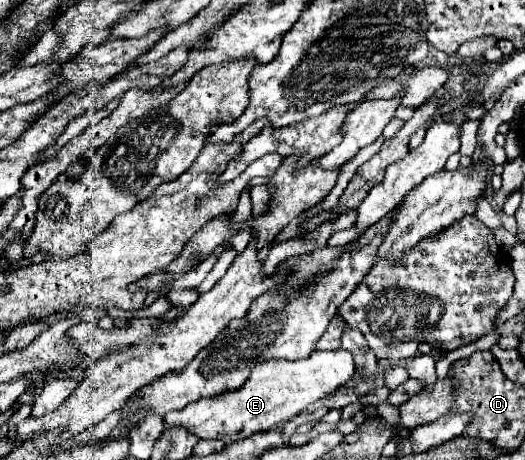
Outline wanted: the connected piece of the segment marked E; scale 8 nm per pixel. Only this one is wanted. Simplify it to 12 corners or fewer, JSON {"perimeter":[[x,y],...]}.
{"perimeter":[[348,350],[256,364],[242,388],[166,426],[234,442],[284,424],[354,376]]}

